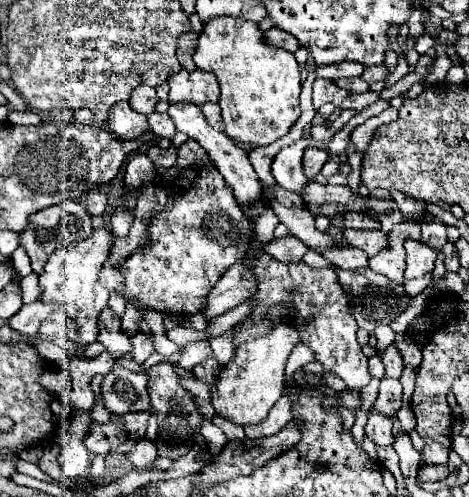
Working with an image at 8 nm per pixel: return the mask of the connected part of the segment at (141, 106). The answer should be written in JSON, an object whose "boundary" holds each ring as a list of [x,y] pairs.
{"boundary":[[[139,85],[139,87],[133,91],[129,103],[131,103],[131,109],[135,109],[135,111],[139,111],[139,113],[143,113],[143,115],[151,113],[151,111],[155,109],[155,103],[157,103],[155,87]]]}

